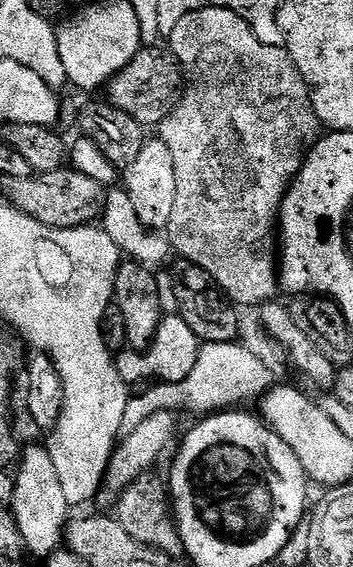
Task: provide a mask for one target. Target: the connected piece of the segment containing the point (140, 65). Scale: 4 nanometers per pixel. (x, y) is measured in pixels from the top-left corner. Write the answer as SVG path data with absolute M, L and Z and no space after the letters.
M157 45L134 46L127 61L118 69L105 84L103 91L107 101L115 109L127 113L135 122L146 128L156 128L169 114L178 98L177 72L174 71L167 53Z

